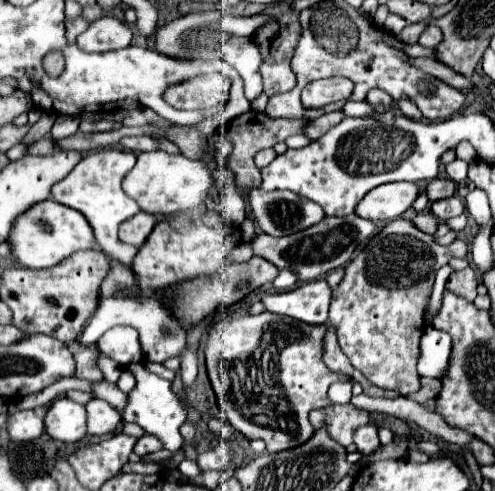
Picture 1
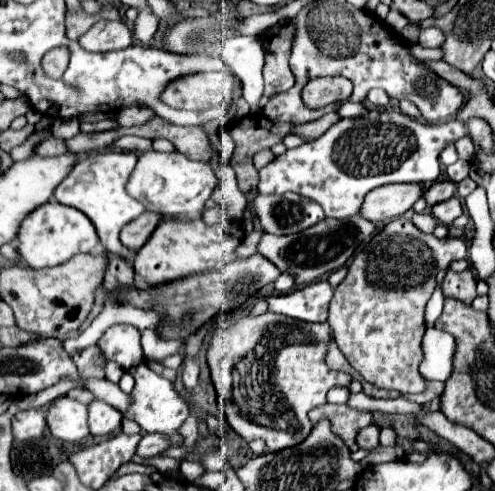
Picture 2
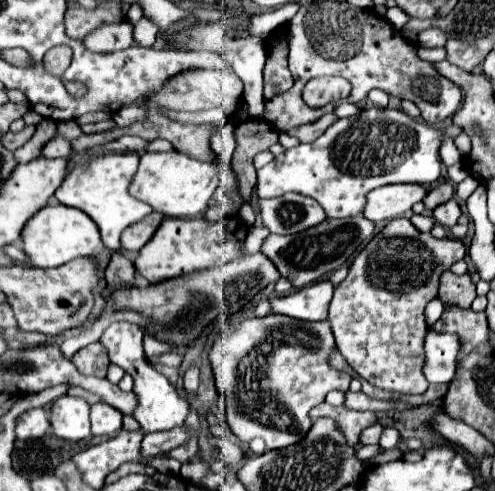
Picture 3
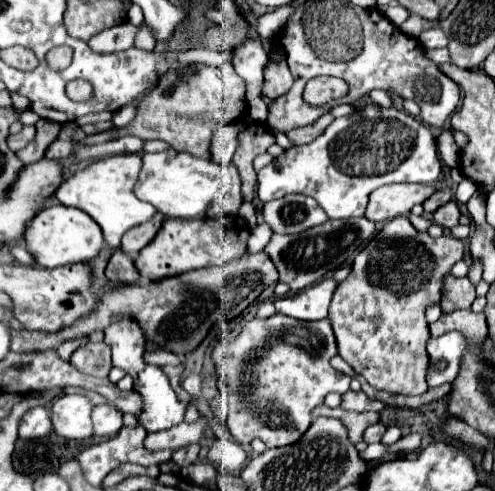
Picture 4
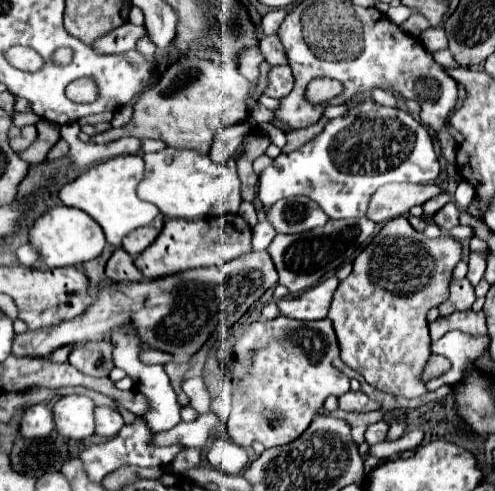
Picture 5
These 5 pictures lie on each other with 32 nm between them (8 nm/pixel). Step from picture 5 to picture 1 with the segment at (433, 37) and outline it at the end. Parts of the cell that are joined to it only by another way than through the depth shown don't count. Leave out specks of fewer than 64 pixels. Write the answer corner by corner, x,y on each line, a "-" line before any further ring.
430,24
430,26
420,34
418,44
426,46
426,48
436,48
436,44
440,44
440,40
442,40
442,30
440,30
438,26

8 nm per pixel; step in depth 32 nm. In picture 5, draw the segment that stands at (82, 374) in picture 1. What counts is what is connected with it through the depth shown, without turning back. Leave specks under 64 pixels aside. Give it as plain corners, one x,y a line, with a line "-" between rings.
102,340
102,342
86,342
76,346
70,352
68,362
76,366
80,372
90,374
90,376
108,376
110,370
114,368
112,364
112,344

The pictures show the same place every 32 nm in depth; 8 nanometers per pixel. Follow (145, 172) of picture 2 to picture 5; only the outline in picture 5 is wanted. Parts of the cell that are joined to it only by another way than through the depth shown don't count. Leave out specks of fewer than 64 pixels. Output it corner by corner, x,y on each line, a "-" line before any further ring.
164,148
156,154
144,154
144,180
138,184
136,194
140,200
146,200
160,208
160,212
168,218
204,218
212,212
212,206
218,200
226,200
234,186
238,186
236,164
230,162
226,166
216,164
210,156
202,156
190,150

